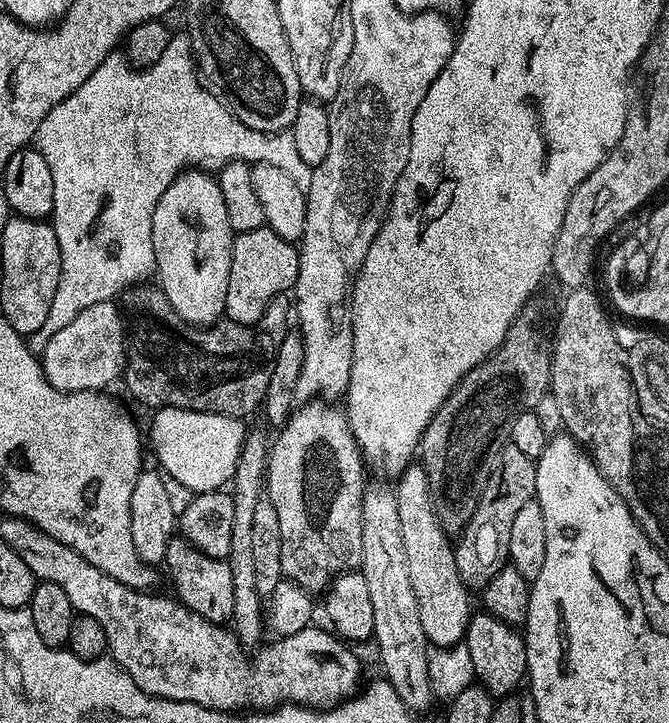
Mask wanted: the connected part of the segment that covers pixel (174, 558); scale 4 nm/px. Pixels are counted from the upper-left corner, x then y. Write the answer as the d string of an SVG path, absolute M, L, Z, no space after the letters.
M173 535L162 561L168 567L168 576L176 587L175 599L184 604L194 614L204 616L215 624L227 625L234 614L234 574L230 574L227 560L210 558L210 554L202 554L183 536Z

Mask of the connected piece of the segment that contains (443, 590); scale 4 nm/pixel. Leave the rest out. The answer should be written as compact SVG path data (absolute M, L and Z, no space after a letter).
M423 463L409 464L395 481L394 491L398 502L398 522L402 522L402 546L406 546L406 562L410 566L410 586L414 586L422 630L429 645L455 648L464 639L474 608L468 605L470 590L458 574L453 541L448 541L436 517L437 509L432 503L430 482Z

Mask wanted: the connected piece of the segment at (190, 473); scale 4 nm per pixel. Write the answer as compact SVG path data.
M162 407L151 416L148 442L165 475L184 484L193 494L219 491L231 481L247 432L239 417L178 407Z

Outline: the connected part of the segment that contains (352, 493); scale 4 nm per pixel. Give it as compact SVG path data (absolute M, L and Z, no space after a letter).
M323 398L301 403L288 417L287 423L275 433L277 436L274 436L271 441L268 454L266 497L273 504L275 513L278 514L279 533L281 535L282 572L287 579L294 581L295 584L300 584L303 588L307 588L313 594L323 593L336 576L341 576L344 572L357 571L362 562L362 498L366 487L366 479L364 480L366 461L360 455L360 447L356 444L352 427L348 424L348 413L341 405L340 408L338 405L339 403L329 402Z

